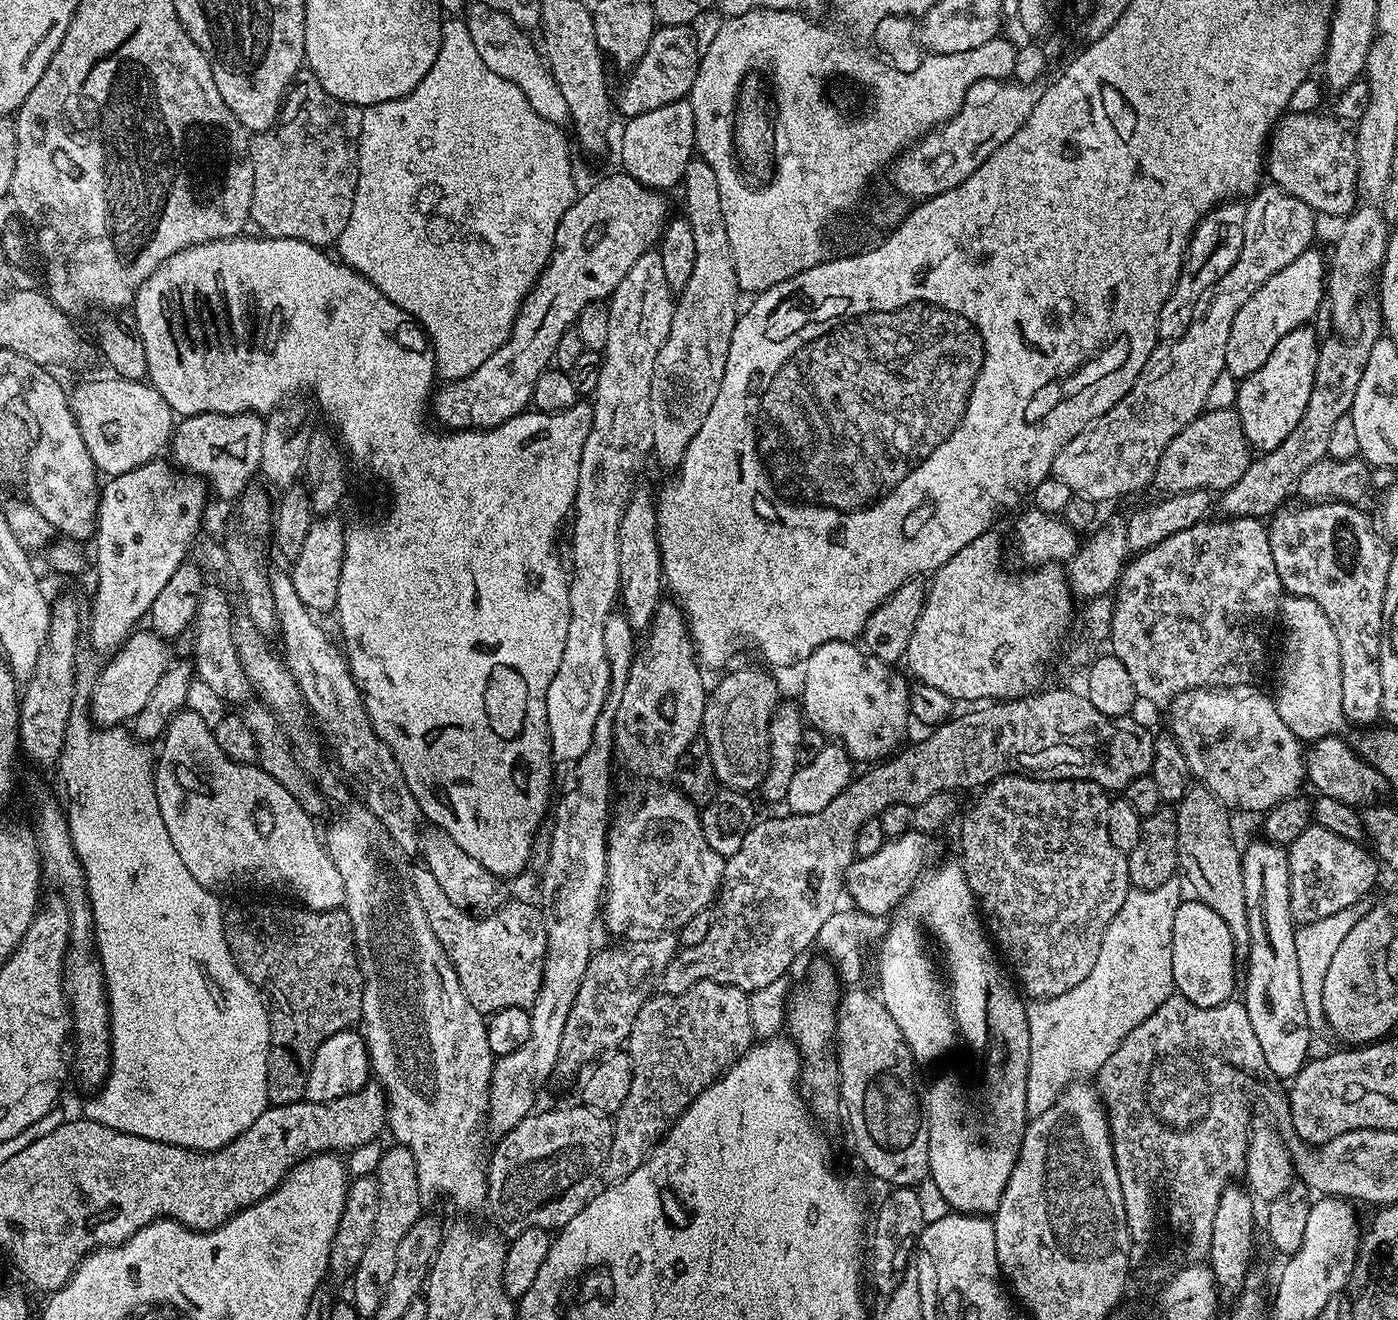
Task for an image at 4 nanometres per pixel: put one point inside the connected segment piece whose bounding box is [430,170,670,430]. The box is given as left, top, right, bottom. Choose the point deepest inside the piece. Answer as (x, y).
(608, 227)

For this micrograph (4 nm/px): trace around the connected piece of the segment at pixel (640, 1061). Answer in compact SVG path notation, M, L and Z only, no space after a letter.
M703 980L694 986L690 986L690 990L686 990L682 994L674 994L673 996L661 994L661 996L653 995L645 1000L644 1005L640 1008L638 1018L632 1027L632 1033L626 1041L626 1051L629 1058L632 1060L632 1081L630 1082L630 1094L626 1094L626 1102L622 1102L622 1106L614 1113L614 1127L612 1130L612 1145L610 1146L610 1154L606 1165L606 1176L612 1182L626 1180L630 1174L634 1174L638 1170L638 1166L644 1164L644 1160L649 1156L652 1149L659 1145L660 1141L667 1137L670 1129L675 1125L676 1119L682 1115L687 1108L691 1108L693 1102L698 1100L707 1092L708 1088L716 1083L716 1080L724 1075L737 1060L741 1060L743 1056L750 1051L754 1041L757 1039L756 1030L751 1022L750 1002L748 1001L749 993L742 991L740 988L735 988L729 984L719 984L718 982L710 982Z

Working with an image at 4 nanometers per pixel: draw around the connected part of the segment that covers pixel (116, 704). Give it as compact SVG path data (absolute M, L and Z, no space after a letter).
M150 628L137 629L107 660L92 694L92 702L88 705L91 721L99 727L117 727L133 721L150 698L151 691L158 686L172 658L166 646L167 641Z

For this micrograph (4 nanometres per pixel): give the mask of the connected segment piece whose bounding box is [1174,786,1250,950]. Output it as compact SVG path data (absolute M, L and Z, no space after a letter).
M1192 786L1175 805L1174 811L1178 826L1178 854L1180 855L1178 868L1182 876L1184 872L1183 879L1186 884L1186 879L1188 879L1188 884L1192 887L1191 895L1205 903L1206 906L1210 906L1226 922L1237 949L1247 949L1250 942L1250 930L1246 918L1246 890L1242 886L1242 862L1240 861L1242 852L1239 847L1236 849L1236 840L1232 837L1232 820L1228 817L1231 816L1229 809L1224 807L1223 802L1209 788Z

